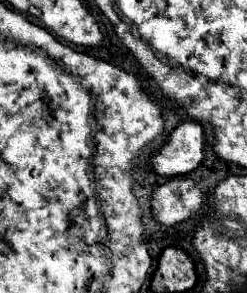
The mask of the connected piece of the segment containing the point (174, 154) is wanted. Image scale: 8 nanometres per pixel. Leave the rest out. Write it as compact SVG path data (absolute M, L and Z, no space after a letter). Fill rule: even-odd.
M181 122L161 146L161 150L149 160L151 170L159 176L181 176L199 166L203 160L205 136L199 122Z

